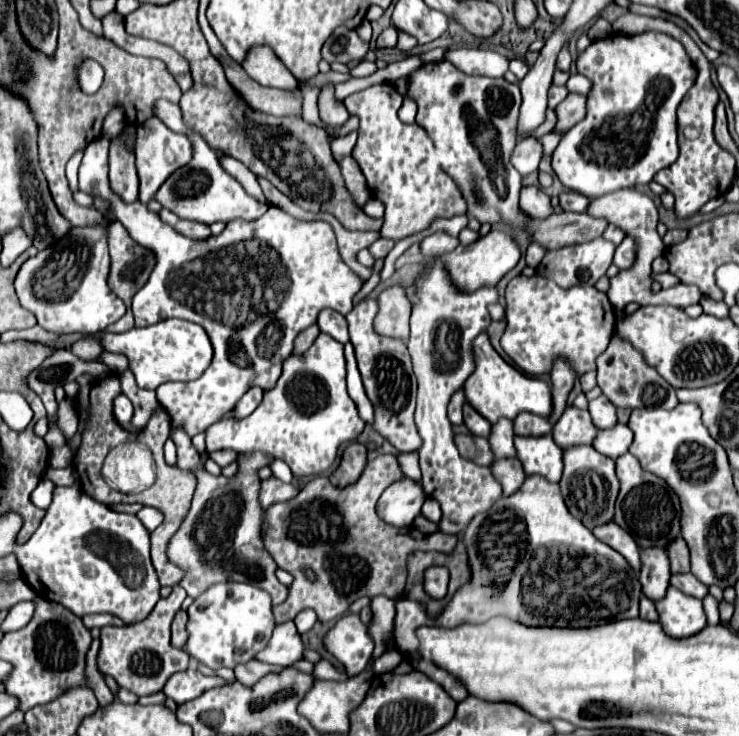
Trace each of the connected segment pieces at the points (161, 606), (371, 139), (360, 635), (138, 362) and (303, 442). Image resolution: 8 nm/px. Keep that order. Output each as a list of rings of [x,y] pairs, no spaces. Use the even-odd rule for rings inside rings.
[[[175,585],[171,595],[167,599],[159,599],[151,615],[141,623],[125,627],[103,627],[101,649],[97,655],[99,671],[103,675],[111,675],[123,689],[129,689],[137,697],[163,691],[167,679],[177,671],[185,671],[189,665],[189,655],[171,645],[171,621],[181,609],[185,597],[185,589],[181,585]]]
[[[381,83],[349,95],[345,107],[351,115],[359,115],[359,139],[353,149],[353,159],[363,171],[371,193],[385,205],[385,221],[381,237],[399,241],[407,235],[419,233],[437,217],[453,217],[467,213],[467,201],[459,185],[439,167],[435,147],[427,133],[417,125],[403,123],[397,111],[403,97],[393,83]]]
[[[359,615],[341,617],[327,633],[325,645],[335,655],[335,659],[345,665],[349,677],[361,673],[367,667],[375,649],[369,629],[361,623]]]
[[[165,319],[149,327],[133,327],[125,333],[101,335],[105,351],[123,353],[129,359],[129,369],[141,389],[157,389],[167,381],[191,381],[203,375],[213,359],[213,347],[205,329],[185,319]]]
[[[321,333],[315,343],[309,347],[303,355],[291,355],[283,363],[283,375],[279,377],[277,385],[265,393],[261,405],[243,419],[223,419],[211,427],[207,427],[207,451],[221,451],[231,449],[235,453],[267,453],[275,459],[283,459],[295,477],[311,477],[321,475],[327,471],[333,461],[337,459],[337,451],[343,443],[355,441],[365,427],[365,421],[359,417],[355,403],[351,397],[347,397],[345,387],[345,357],[343,357],[343,345],[335,341],[333,337]]]

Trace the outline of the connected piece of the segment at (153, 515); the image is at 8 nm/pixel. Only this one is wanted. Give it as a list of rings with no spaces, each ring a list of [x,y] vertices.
[[[143,507],[143,509],[137,513],[137,517],[139,517],[141,523],[145,523],[145,527],[147,527],[149,533],[153,533],[153,531],[163,523],[163,513],[161,513],[159,509],[155,509],[155,507]]]

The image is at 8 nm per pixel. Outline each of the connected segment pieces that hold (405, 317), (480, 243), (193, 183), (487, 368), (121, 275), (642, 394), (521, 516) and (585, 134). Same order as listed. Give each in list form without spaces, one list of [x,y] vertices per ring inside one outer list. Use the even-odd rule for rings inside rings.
[[[391,285],[379,293],[379,313],[375,317],[375,331],[387,337],[409,337],[411,303],[403,285]]]
[[[495,227],[485,237],[477,239],[475,243],[471,243],[467,247],[459,245],[459,247],[455,247],[453,253],[445,255],[445,263],[447,263],[447,269],[449,269],[449,275],[451,275],[453,283],[459,289],[467,289],[467,291],[475,291],[481,285],[499,283],[499,279],[519,263],[519,259],[521,259],[519,243],[503,227]]]
[[[159,101],[157,103],[157,111],[155,115],[173,131],[179,131],[183,135],[189,137],[191,145],[193,145],[193,161],[187,163],[185,167],[177,169],[157,191],[155,199],[169,211],[173,211],[175,215],[179,215],[181,219],[189,219],[189,221],[199,221],[205,225],[211,225],[215,221],[223,221],[229,223],[237,217],[241,219],[257,219],[261,217],[269,207],[261,201],[255,201],[255,197],[251,197],[243,185],[239,185],[239,181],[235,181],[235,177],[231,177],[221,165],[219,165],[219,157],[217,153],[203,141],[203,137],[193,131],[191,127],[185,125],[183,121],[183,113],[179,109],[179,105],[169,103],[169,101]]]
[[[481,333],[475,339],[475,371],[469,375],[469,379],[465,381],[463,389],[467,395],[467,401],[491,423],[495,425],[495,421],[499,421],[499,417],[507,417],[507,419],[515,419],[519,413],[527,411],[527,413],[537,413],[541,417],[551,417],[553,411],[553,397],[551,397],[551,387],[535,377],[525,377],[523,373],[519,373],[515,367],[511,367],[489,343],[487,333]]]
[[[111,239],[107,243],[111,255],[109,287],[127,305],[125,321],[129,321],[131,297],[143,287],[143,283],[147,283],[149,273],[155,267],[155,255],[149,249],[137,245],[135,241]]]
[[[613,337],[609,347],[597,357],[597,383],[603,391],[603,395],[615,405],[615,407],[663,407],[663,409],[675,409],[679,405],[675,387],[671,387],[653,367],[645,363],[645,357],[639,349],[631,345],[631,341]]]
[[[533,475],[527,477],[523,487],[511,495],[501,497],[489,511],[477,515],[469,527],[465,529],[463,537],[467,555],[469,555],[469,569],[471,579],[457,589],[453,599],[445,605],[445,611],[439,613],[439,617],[429,617],[427,607],[421,601],[411,599],[397,599],[397,617],[395,617],[395,645],[397,649],[411,657],[415,661],[415,667],[437,681],[457,703],[463,701],[469,691],[467,687],[455,679],[455,675],[439,669],[431,659],[421,657],[419,653],[419,641],[417,641],[417,629],[419,627],[459,627],[465,623],[485,623],[491,617],[505,615],[511,621],[519,621],[527,627],[597,627],[611,621],[621,619],[635,619],[639,615],[639,595],[641,595],[641,583],[635,575],[635,571],[627,565],[627,561],[613,551],[609,545],[599,541],[583,523],[579,523],[565,507],[563,495],[559,491],[559,485],[549,483],[547,479]],[[499,571],[513,571],[509,581],[505,585],[495,585],[493,581],[499,581]]]
[[[647,31],[639,35],[615,35],[593,41],[577,59],[577,71],[593,81],[587,97],[587,117],[569,129],[553,151],[553,169],[559,181],[589,199],[651,183],[657,171],[679,157],[677,143],[677,107],[695,83],[697,69],[679,41],[665,33]]]

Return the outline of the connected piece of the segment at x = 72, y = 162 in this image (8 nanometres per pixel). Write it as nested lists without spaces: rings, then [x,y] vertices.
[[[75,153],[75,157],[70,159],[66,165],[66,176],[69,182],[69,186],[73,191],[79,191],[78,187],[78,169],[81,163],[81,155],[83,153]]]

